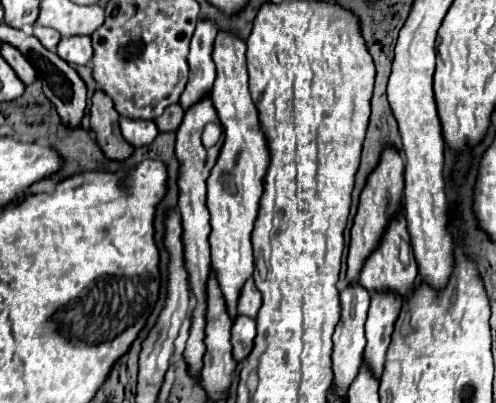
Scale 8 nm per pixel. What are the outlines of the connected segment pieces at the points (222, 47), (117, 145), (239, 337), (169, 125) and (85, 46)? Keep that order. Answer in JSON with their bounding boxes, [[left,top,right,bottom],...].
[[207,32,267,318],[89,90,133,162],[231,316,255,360],[155,104,183,132],[57,36,91,64]]

